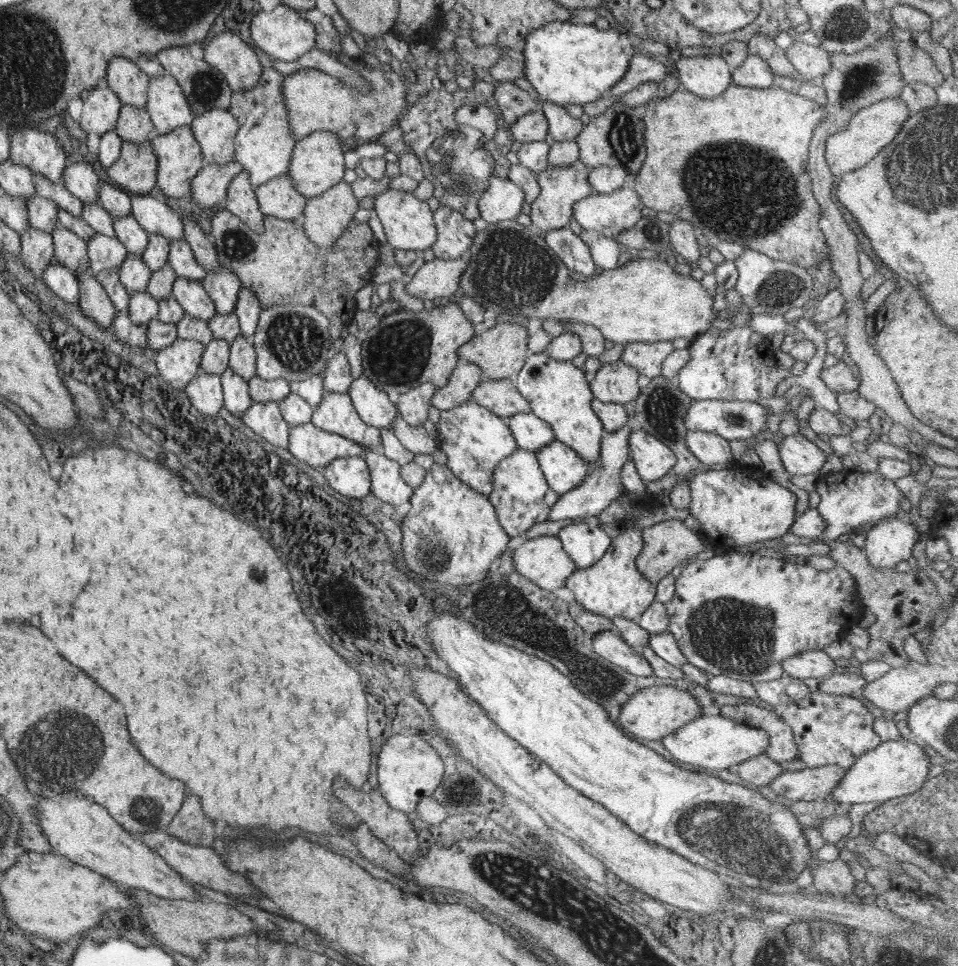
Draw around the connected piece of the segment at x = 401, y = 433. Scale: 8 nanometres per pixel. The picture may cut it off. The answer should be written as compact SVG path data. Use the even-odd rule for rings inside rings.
M400 413L395 414L393 431L399 442L414 454L432 454L439 445L429 425L411 427Z

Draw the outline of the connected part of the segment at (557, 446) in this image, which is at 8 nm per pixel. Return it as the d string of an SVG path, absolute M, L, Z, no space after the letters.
M558 440L540 448L536 456L547 483L559 495L580 486L591 472L601 466L600 456L598 460L587 463L573 448Z

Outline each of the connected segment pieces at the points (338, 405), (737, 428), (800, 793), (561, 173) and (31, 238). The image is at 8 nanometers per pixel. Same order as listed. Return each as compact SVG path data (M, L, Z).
M324 390L322 400L314 407L310 421L324 432L356 441L366 450L380 450L381 430L366 424L359 417L349 393Z
M700 400L693 401L685 416L685 425L689 431L704 431L716 434L724 440L740 441L755 438L768 426L766 408L756 401Z
M824 765L820 768L808 768L800 771L785 771L770 783L778 796L784 796L788 802L805 800L816 801L818 798L829 800L833 788L844 779L848 769L838 765Z
M581 162L572 166L548 167L543 172L537 173L537 182L540 186L539 196L531 203L529 219L542 232L546 233L555 229L567 227L573 217L574 204L594 193L588 184L588 168Z
M28 227L20 234L21 258L37 279L42 279L46 265L55 258L53 236L50 233Z

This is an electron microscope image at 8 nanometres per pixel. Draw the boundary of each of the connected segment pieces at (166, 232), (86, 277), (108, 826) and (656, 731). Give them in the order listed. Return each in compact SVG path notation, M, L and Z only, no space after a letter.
M131 195L131 216L148 234L161 234L169 241L183 238L181 218L166 203L152 196Z
M91 267L77 276L79 293L79 306L86 316L94 318L104 328L113 328L113 320L117 309L113 306L106 290L98 282Z
M48 792L48 795L48 800L38 800L37 816L39 819L36 822L50 841L52 853L68 857L76 864L84 865L102 876L113 879L120 886L147 890L165 899L195 900L193 883L188 882L186 878L176 872L154 849L148 848L148 845L144 844L139 836L128 832L104 805L92 801L90 798L80 797L79 794Z
M666 684L652 686L634 694L620 711L619 720L628 736L637 740L662 740L676 732L677 728L696 720L702 709L698 706L693 692L682 691Z

